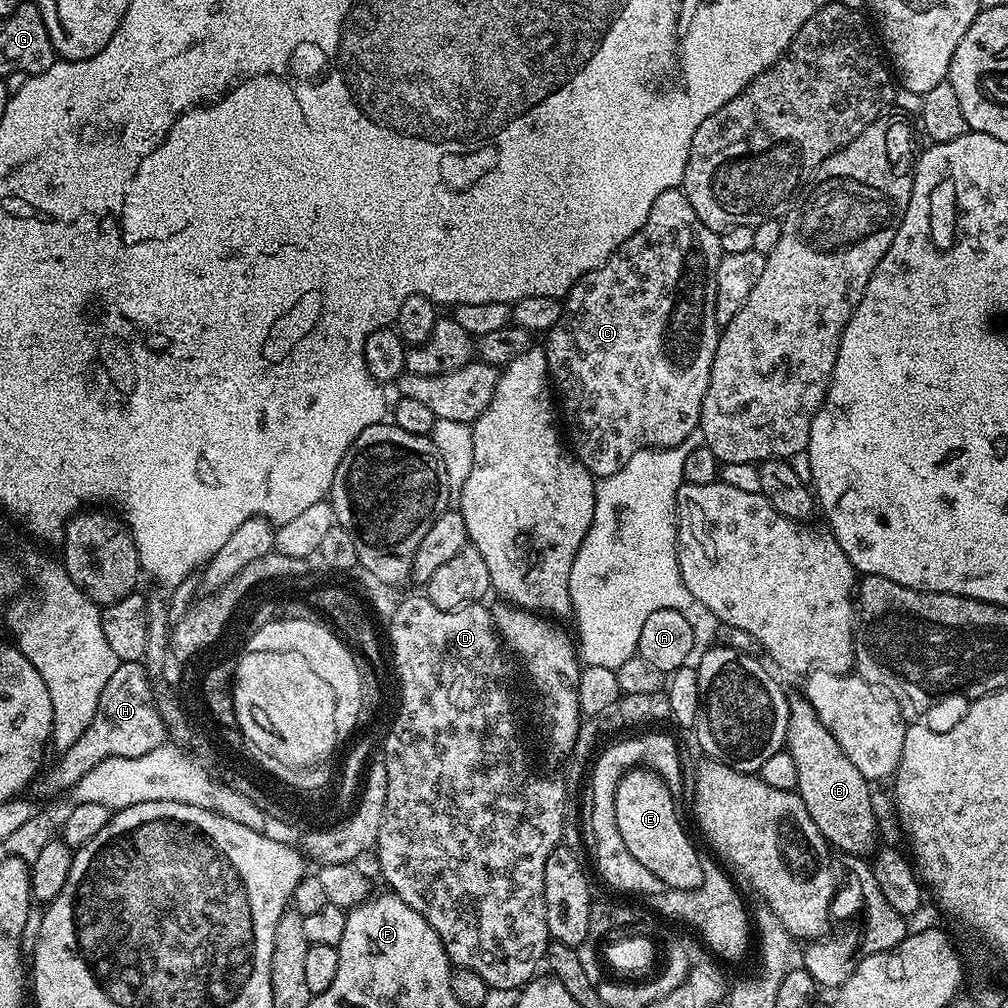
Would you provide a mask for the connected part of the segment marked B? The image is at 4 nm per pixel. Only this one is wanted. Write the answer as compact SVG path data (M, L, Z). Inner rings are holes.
M800 694L793 695L788 701L786 751L794 758L795 791L800 793L806 810L810 810L814 826L822 830L833 849L840 851L841 848L852 856L867 857L876 840L876 812L872 809L872 792L868 789L871 788L870 781L858 774L858 766L846 758L834 734L822 726L814 706Z

